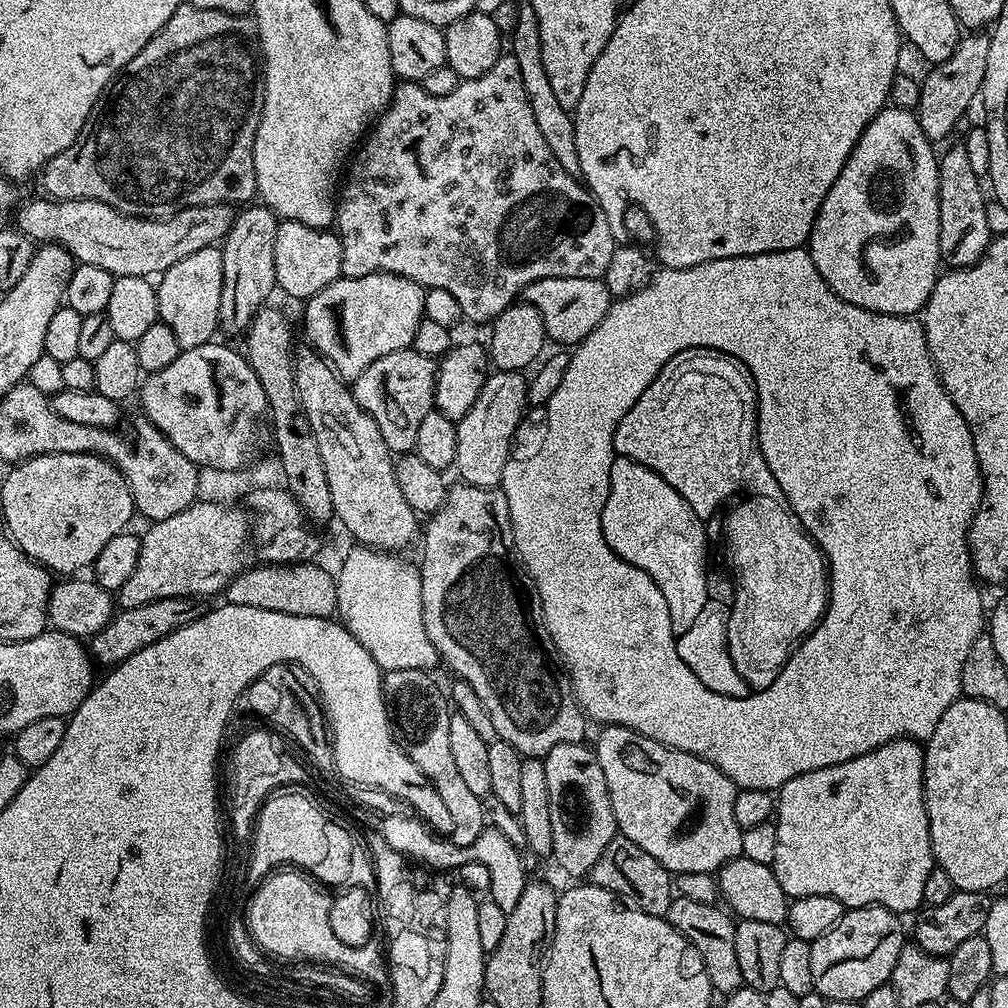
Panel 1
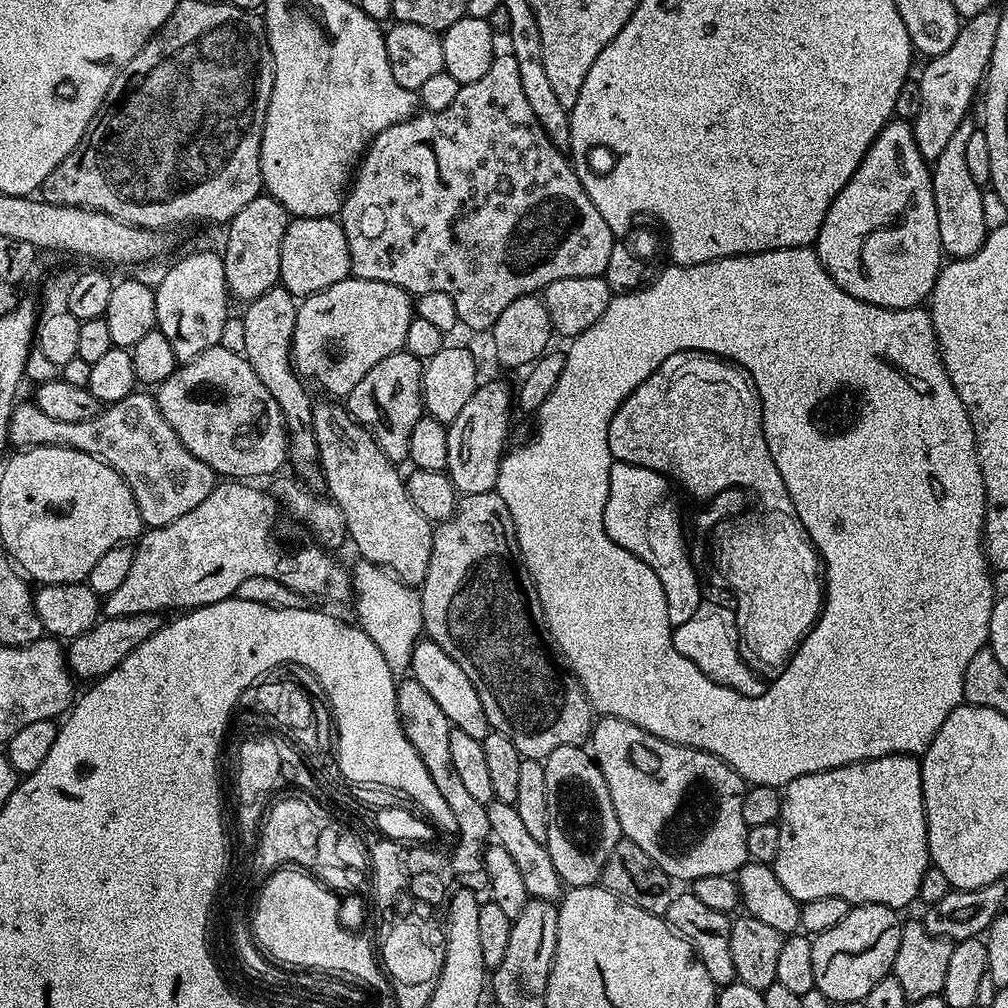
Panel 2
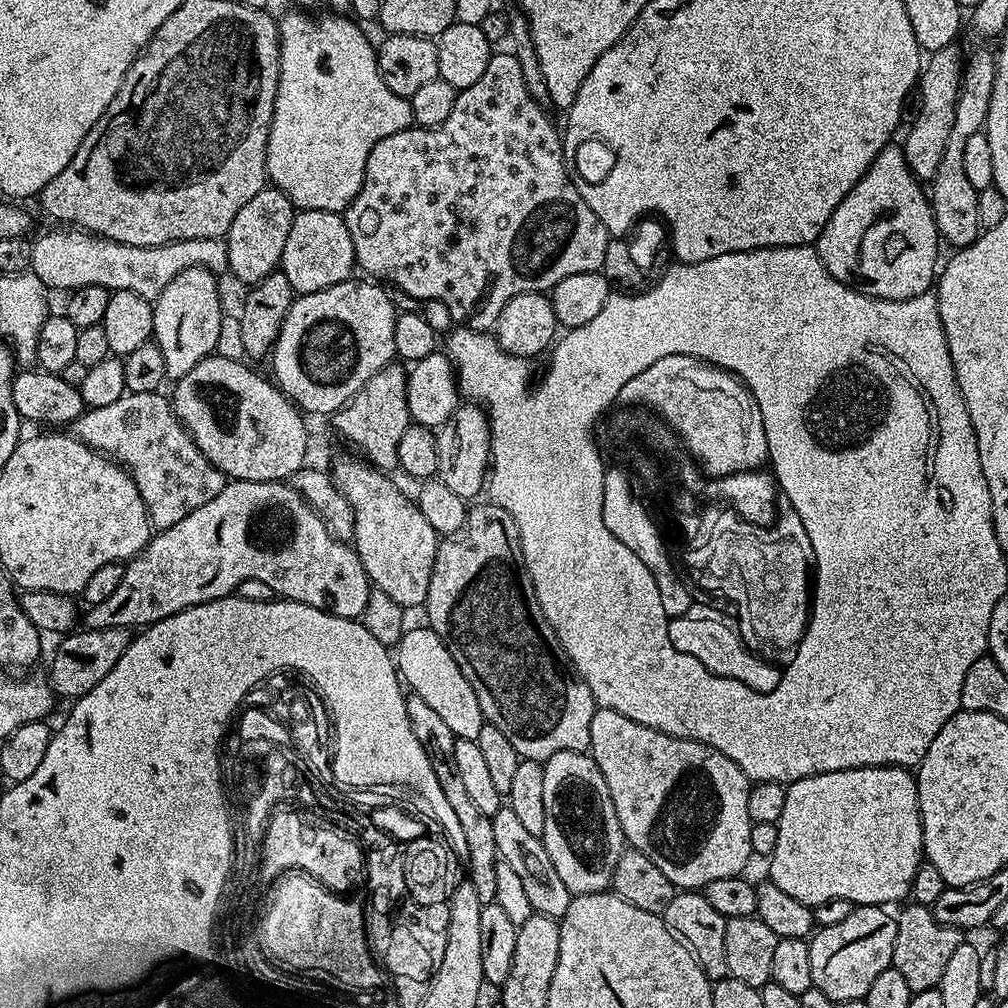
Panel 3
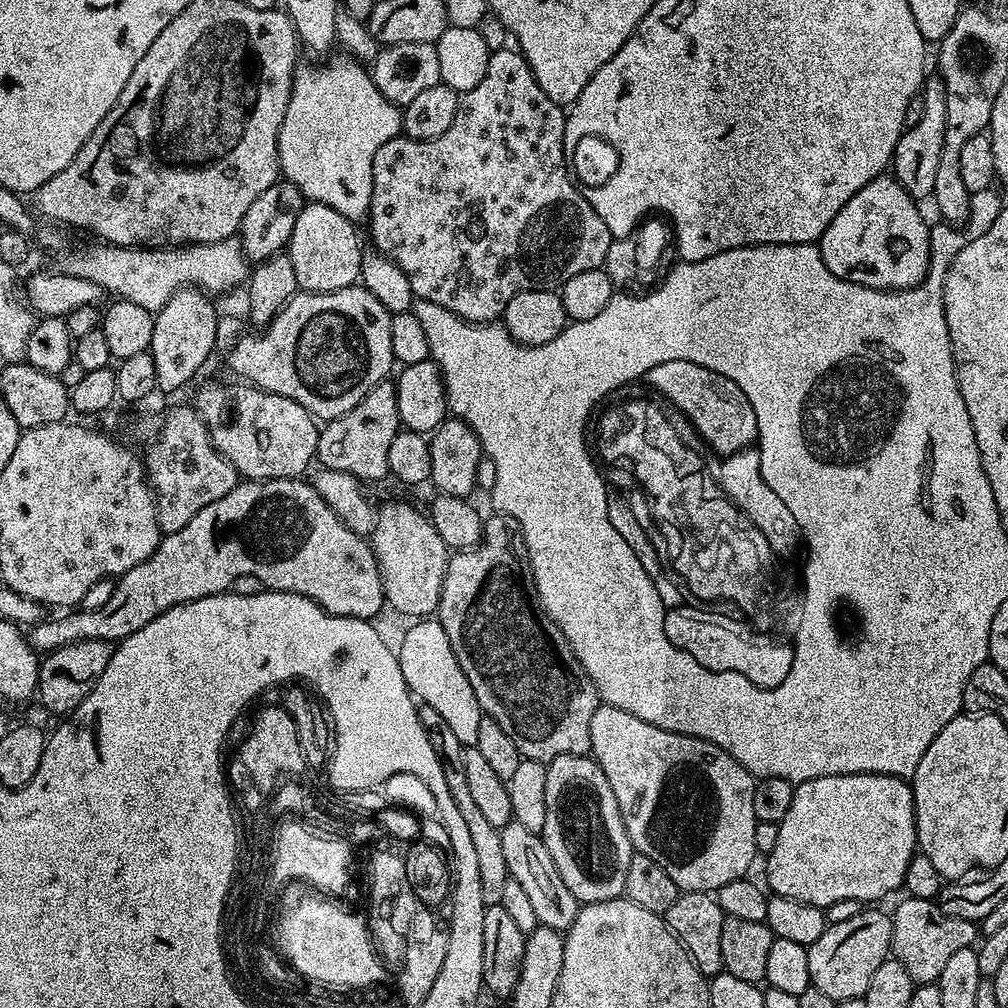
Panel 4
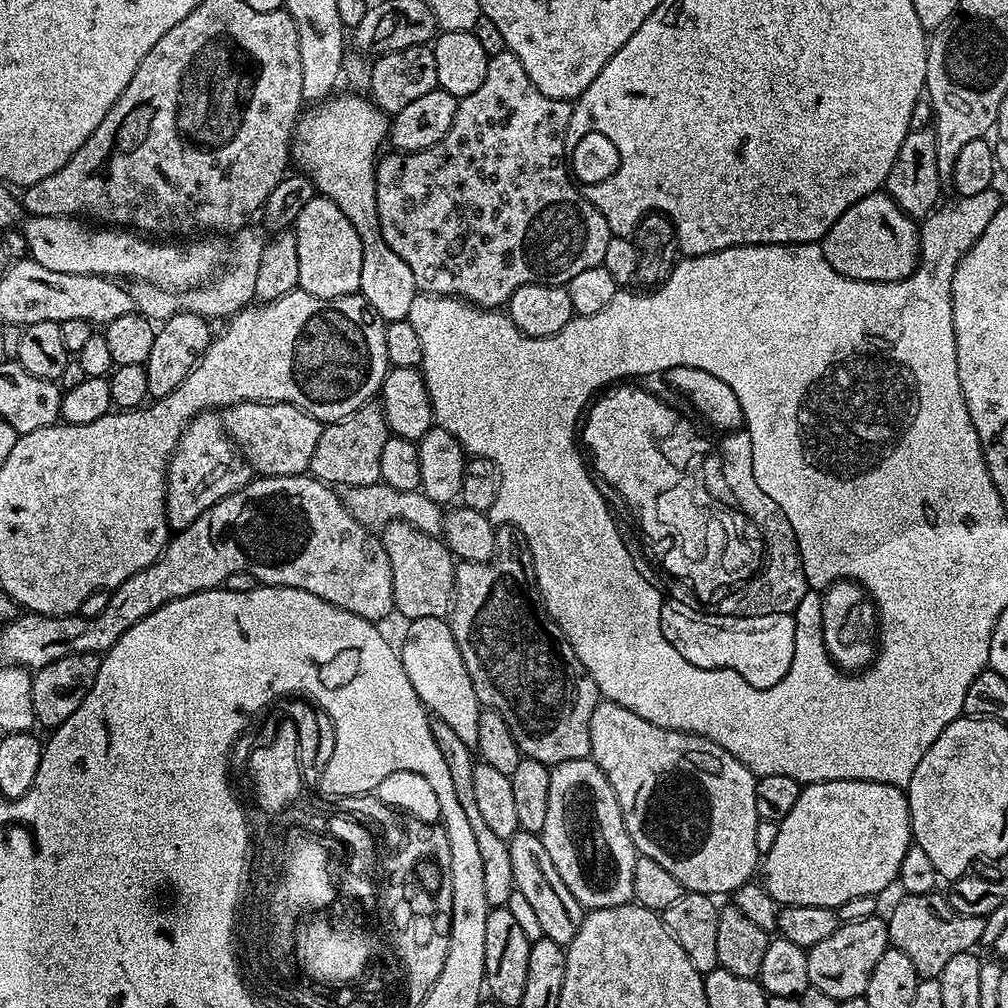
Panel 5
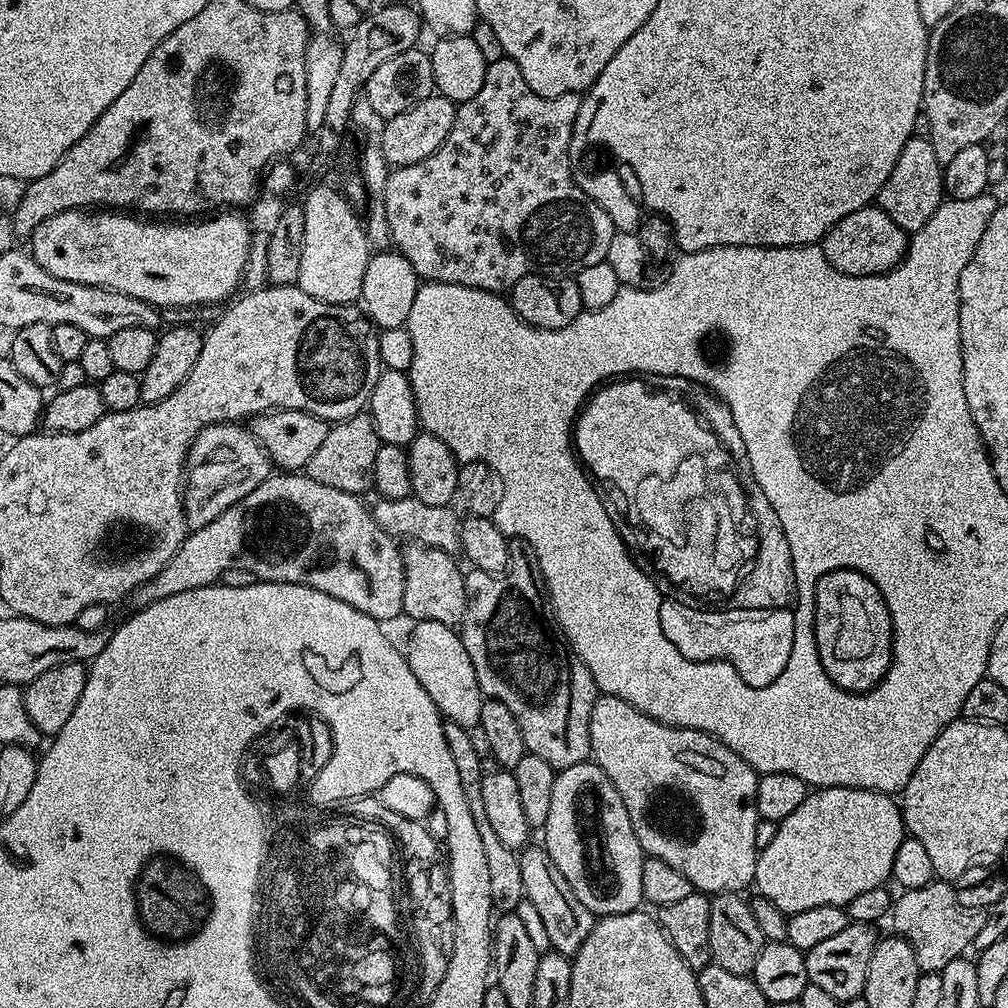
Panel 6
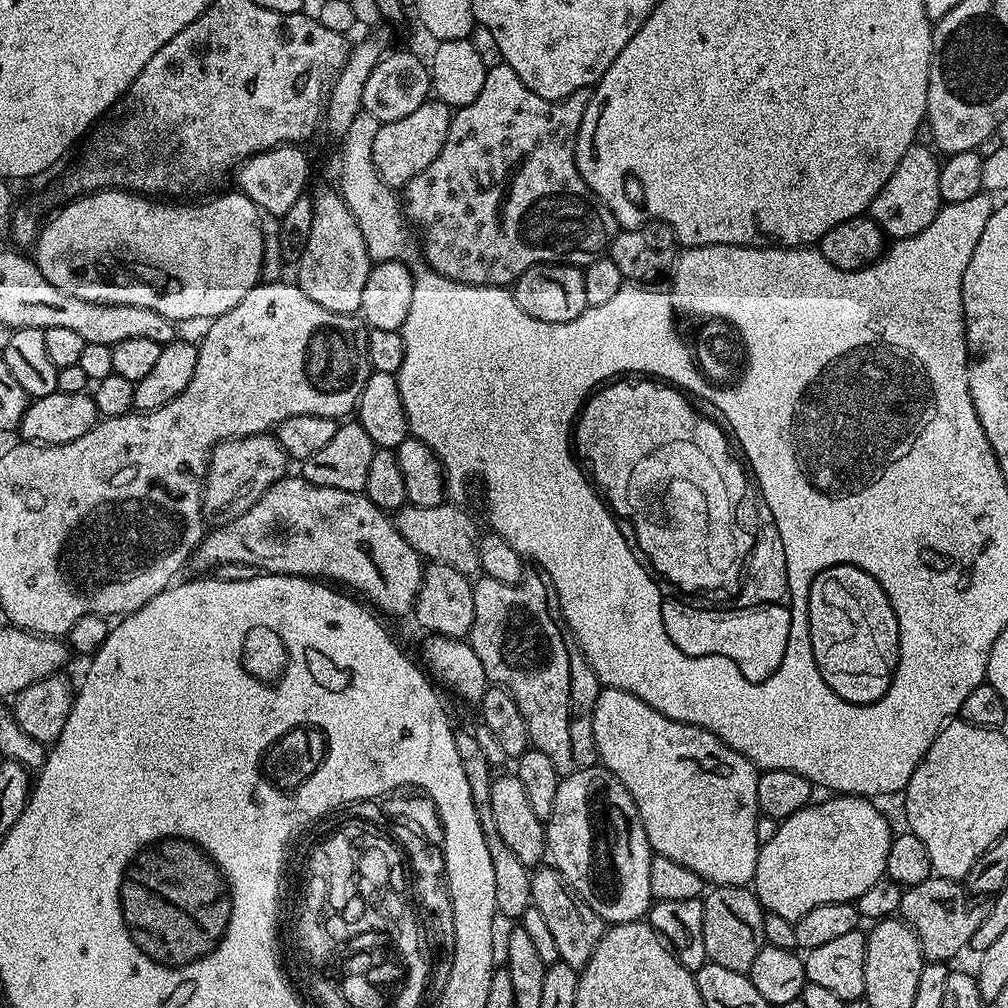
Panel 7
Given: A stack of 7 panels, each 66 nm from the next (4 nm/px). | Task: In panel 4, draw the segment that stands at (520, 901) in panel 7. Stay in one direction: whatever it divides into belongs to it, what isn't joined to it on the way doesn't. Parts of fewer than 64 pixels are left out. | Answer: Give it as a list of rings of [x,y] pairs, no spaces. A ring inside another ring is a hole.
[[[421,703],[418,708],[420,721],[424,729],[428,731],[430,742],[442,762],[442,774],[446,774],[446,786],[450,786],[450,794],[454,794],[454,803],[458,806],[458,811],[462,813],[462,818],[466,826],[470,829],[470,839],[474,842],[474,851],[478,854],[478,874],[482,874],[482,902],[485,906],[489,904],[499,904],[502,898],[502,889],[508,881],[508,867],[506,857],[502,854],[502,838],[500,830],[490,826],[486,822],[486,817],[478,811],[478,806],[474,803],[474,797],[470,794],[468,780],[466,779],[466,766],[462,762],[465,746],[460,744],[458,738],[454,736],[450,726],[446,724],[441,714],[432,709],[428,704]]]

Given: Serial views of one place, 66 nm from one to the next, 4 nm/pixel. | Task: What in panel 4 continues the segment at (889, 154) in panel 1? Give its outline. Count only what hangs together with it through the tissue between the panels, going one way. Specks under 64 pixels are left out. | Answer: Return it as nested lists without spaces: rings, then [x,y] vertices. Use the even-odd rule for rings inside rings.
[[[885,174],[874,178],[838,214],[834,214],[834,222],[826,226],[826,230],[820,235],[818,247],[822,254],[822,262],[838,278],[846,282],[861,284],[867,288],[883,288],[889,292],[900,292],[903,288],[912,288],[924,280],[928,272],[930,259],[930,231],[929,221],[924,221],[920,213],[921,205],[913,200],[911,194],[900,183],[895,175]]]

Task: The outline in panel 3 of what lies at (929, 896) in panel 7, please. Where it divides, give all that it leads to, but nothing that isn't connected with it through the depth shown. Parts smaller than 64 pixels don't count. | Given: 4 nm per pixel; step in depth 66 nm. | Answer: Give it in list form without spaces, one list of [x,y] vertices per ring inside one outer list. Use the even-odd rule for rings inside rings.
[[[908,902],[904,906],[896,916],[898,934],[894,938],[892,967],[898,970],[898,974],[902,974],[912,993],[930,990],[939,985],[949,959],[954,955],[954,950],[965,943],[966,936],[961,929],[938,922],[929,905]]]

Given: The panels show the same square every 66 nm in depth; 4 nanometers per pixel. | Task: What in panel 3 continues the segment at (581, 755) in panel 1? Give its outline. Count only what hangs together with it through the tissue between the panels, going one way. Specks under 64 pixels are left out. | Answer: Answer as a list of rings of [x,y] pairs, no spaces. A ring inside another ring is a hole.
[[[570,750],[554,754],[549,760],[543,761],[543,766],[542,799],[546,805],[546,826],[542,839],[546,854],[550,854],[550,862],[554,862],[554,870],[558,870],[558,878],[566,882],[566,890],[570,890],[573,896],[609,891],[612,875],[618,866],[618,858],[625,850],[626,841],[614,810],[614,802],[610,798],[610,790],[606,786],[606,778],[602,778],[602,770],[598,770],[588,752]]]

